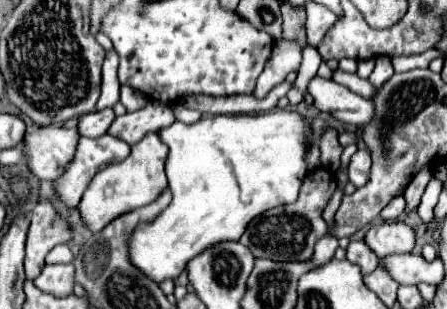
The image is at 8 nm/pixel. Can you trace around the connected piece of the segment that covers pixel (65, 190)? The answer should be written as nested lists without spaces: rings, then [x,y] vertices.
[[[111,135],[97,139],[81,137],[73,163],[55,181],[55,191],[67,207],[75,207],[81,201],[83,191],[87,189],[87,183],[93,179],[93,175],[111,163],[119,163],[127,155],[129,145]]]

